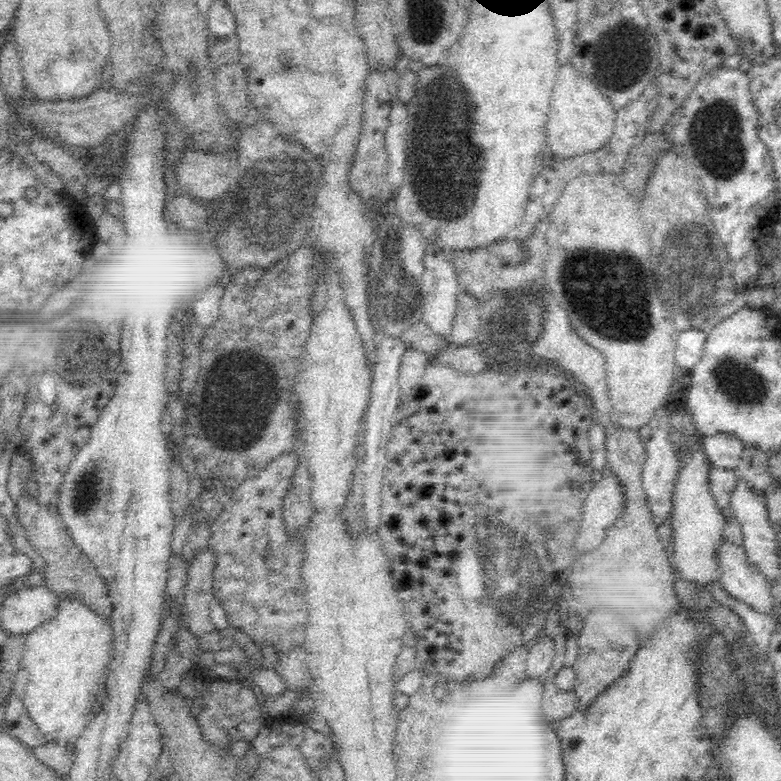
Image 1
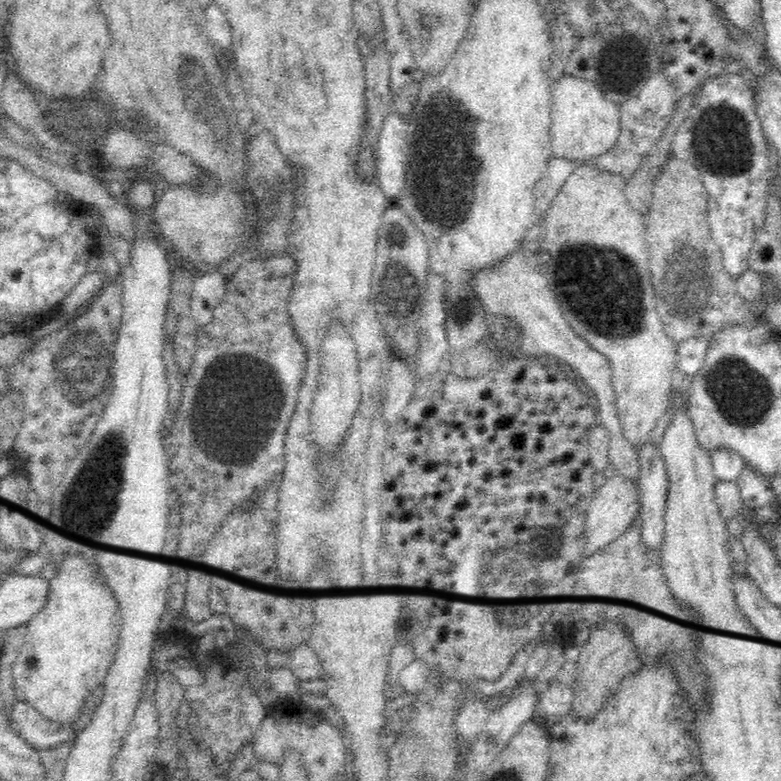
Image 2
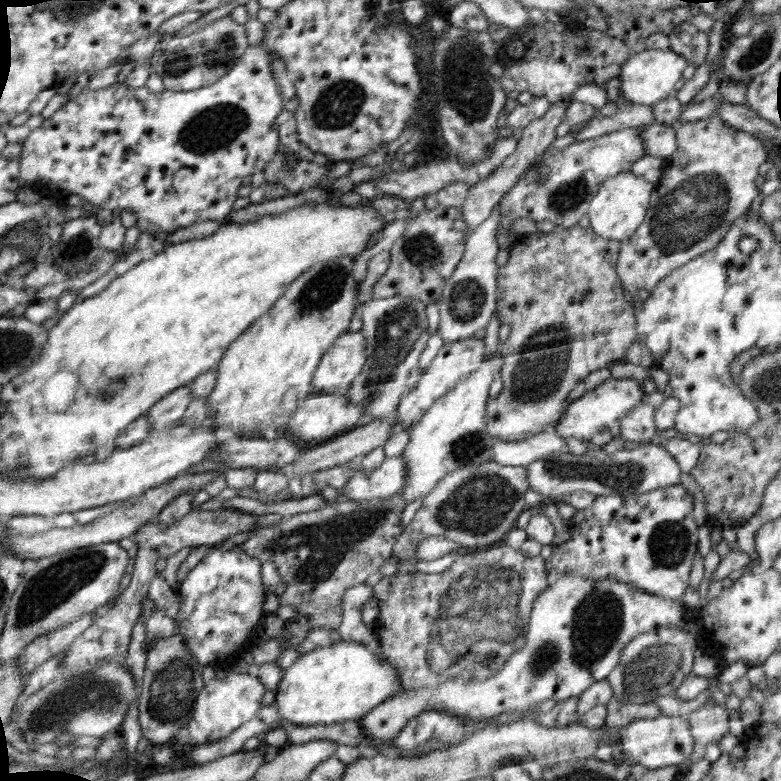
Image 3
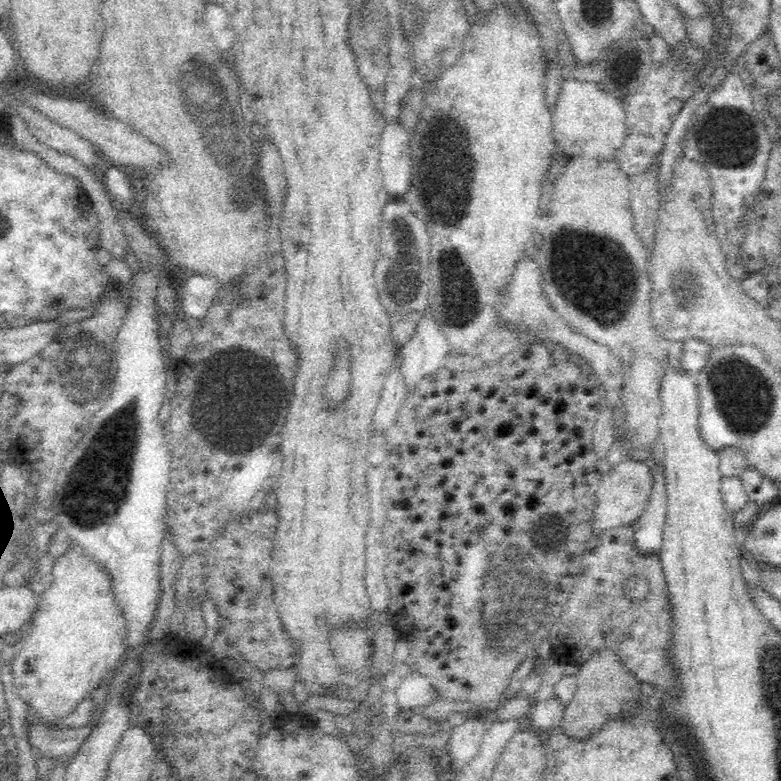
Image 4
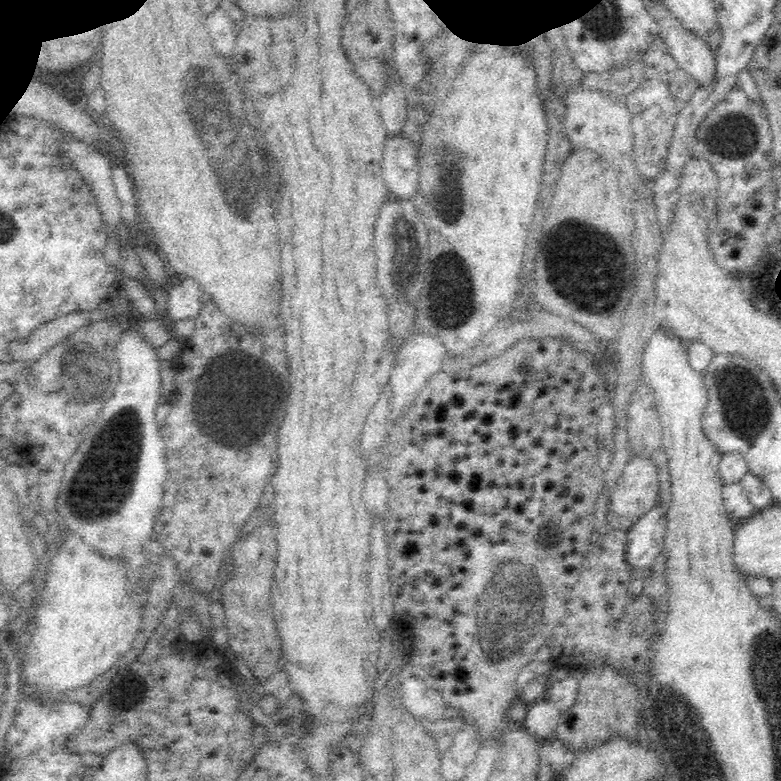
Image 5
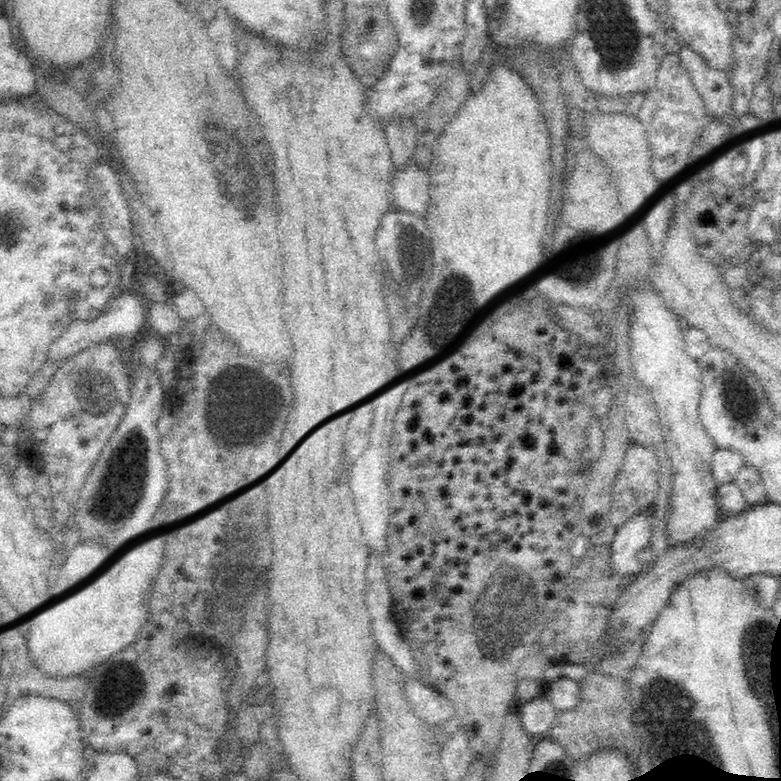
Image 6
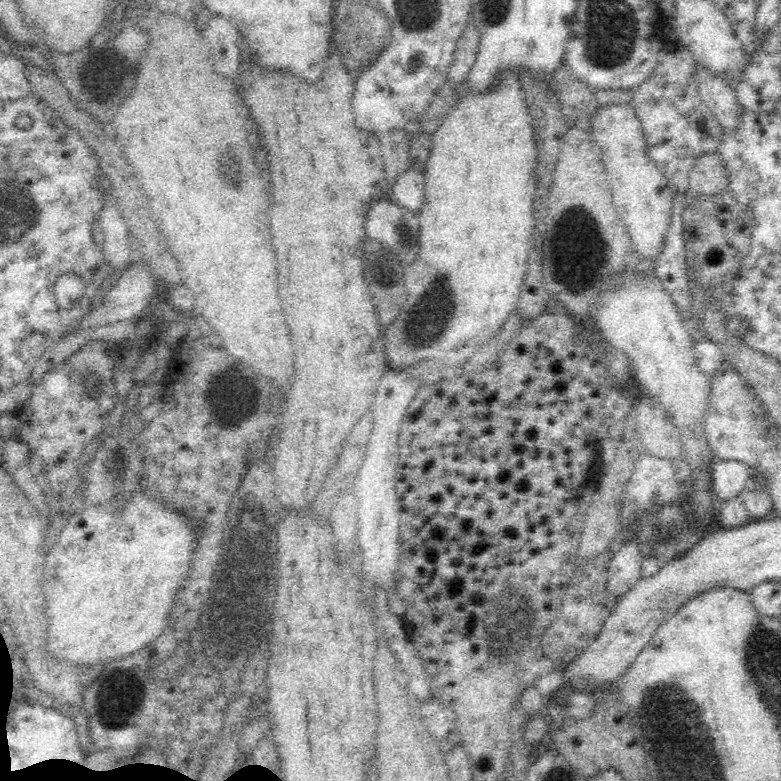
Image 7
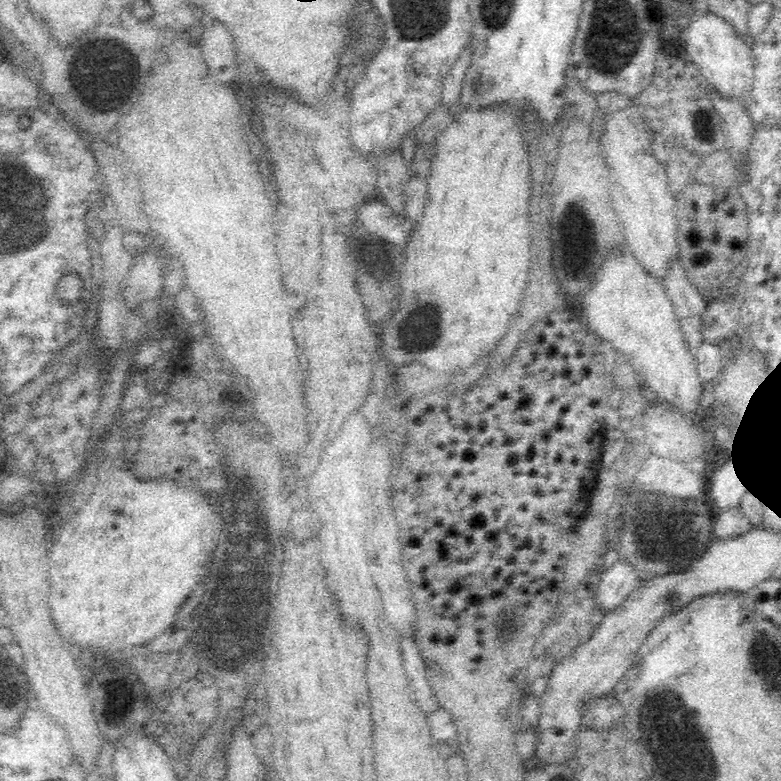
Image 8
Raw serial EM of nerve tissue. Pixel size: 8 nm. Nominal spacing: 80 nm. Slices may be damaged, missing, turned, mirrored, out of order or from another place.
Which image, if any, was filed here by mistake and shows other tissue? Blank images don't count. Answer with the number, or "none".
3

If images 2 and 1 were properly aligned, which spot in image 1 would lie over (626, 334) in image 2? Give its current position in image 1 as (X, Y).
(627, 330)

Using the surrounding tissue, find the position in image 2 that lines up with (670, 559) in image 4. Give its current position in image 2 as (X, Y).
(668, 570)

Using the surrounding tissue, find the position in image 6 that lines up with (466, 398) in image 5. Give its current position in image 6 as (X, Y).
(457, 383)

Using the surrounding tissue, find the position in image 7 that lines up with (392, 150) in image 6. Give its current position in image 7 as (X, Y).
(386, 141)

